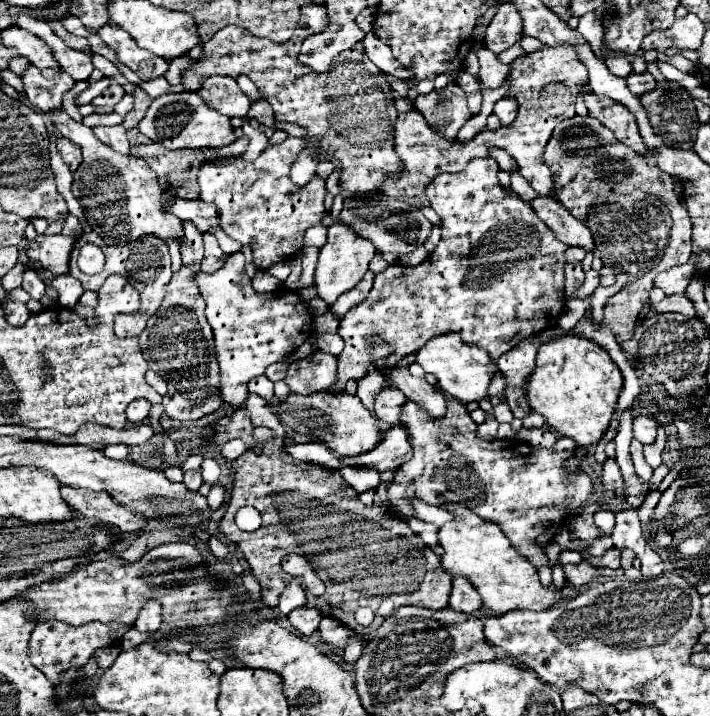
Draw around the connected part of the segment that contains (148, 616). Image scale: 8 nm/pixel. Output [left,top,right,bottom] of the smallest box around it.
[135,601,161,631]

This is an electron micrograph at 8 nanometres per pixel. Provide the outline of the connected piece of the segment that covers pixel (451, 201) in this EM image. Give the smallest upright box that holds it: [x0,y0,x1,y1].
[329,159,567,393]

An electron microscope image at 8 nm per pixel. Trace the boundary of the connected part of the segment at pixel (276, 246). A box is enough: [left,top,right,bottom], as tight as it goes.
[199,137,325,269]

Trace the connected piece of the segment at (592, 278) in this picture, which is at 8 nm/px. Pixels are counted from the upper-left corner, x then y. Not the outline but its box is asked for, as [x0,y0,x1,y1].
[575,269,599,299]

